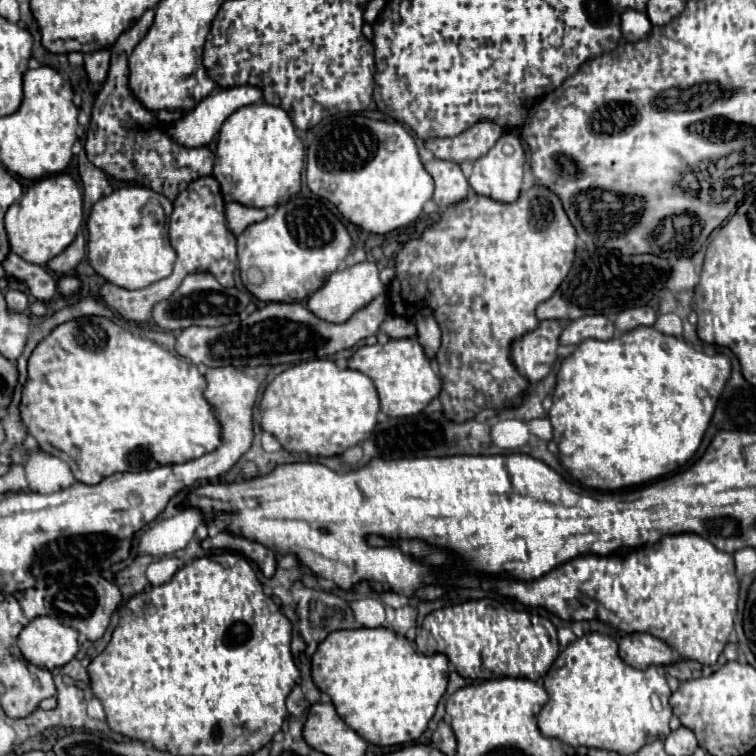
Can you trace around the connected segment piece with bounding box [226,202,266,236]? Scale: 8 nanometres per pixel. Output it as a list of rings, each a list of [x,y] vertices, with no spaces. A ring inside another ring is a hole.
[[[226,204],[226,218],[228,218],[228,228],[238,236],[240,232],[244,232],[246,226],[260,222],[266,218],[266,210],[260,208],[248,208],[242,204]]]

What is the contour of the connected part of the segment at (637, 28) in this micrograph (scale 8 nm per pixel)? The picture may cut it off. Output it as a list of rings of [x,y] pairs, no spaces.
[[[626,10],[622,14],[622,34],[630,42],[638,42],[640,38],[646,38],[652,30],[652,24],[644,12]]]

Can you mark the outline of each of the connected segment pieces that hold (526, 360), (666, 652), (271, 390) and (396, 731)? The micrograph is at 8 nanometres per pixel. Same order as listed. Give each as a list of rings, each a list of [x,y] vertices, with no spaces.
[[[542,320],[534,332],[512,344],[512,362],[532,384],[540,382],[556,362],[562,330],[560,320]]]
[[[624,634],[620,638],[620,658],[634,668],[670,666],[676,662],[676,652],[664,640],[650,634]]]
[[[312,360],[284,370],[266,386],[260,400],[260,426],[264,432],[272,434],[288,452],[306,452],[310,456],[336,456],[368,440],[370,432],[376,426],[378,410],[378,392],[374,382],[366,374],[356,370],[338,370],[332,360]]]
[[[388,628],[332,632],[312,656],[314,684],[332,698],[336,712],[366,742],[396,746],[418,740],[448,684],[444,654],[418,654],[412,642]]]

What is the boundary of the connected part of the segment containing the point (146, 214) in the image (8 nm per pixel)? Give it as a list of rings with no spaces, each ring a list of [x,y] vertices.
[[[124,186],[94,204],[86,222],[88,260],[108,282],[126,290],[140,290],[172,274],[176,252],[168,242],[166,214],[159,201],[161,195],[144,186]]]

